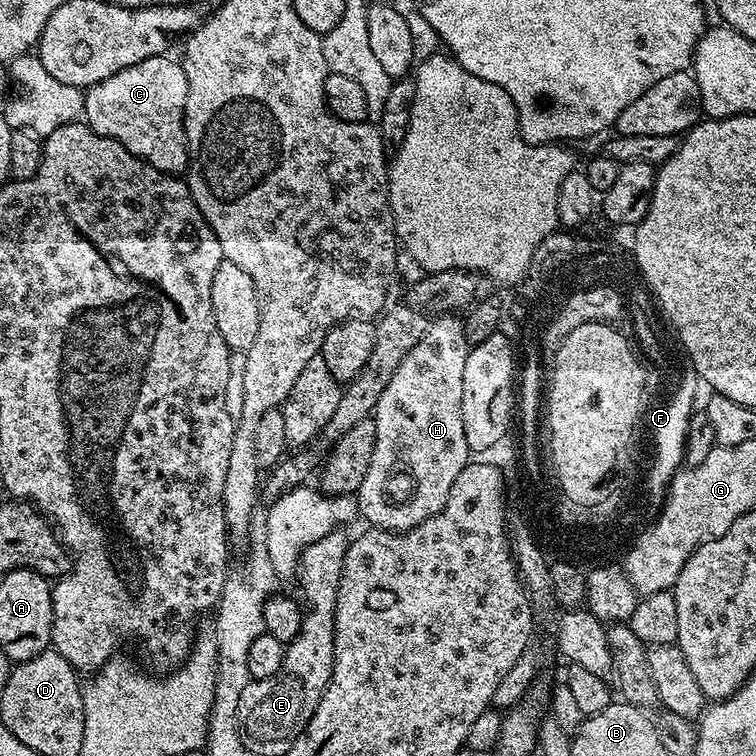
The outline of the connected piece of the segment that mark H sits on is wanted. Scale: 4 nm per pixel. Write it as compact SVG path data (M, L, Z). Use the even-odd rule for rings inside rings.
M444 314L433 319L424 329L424 336L416 343L414 350L402 358L398 370L394 370L394 378L390 378L386 390L382 390L382 398L378 398L378 406L374 413L376 437L374 438L374 458L370 458L370 470L366 470L366 478L362 478L362 486L356 491L356 506L361 517L365 516L373 528L383 528L390 532L407 532L416 528L426 518L438 514L462 470L470 462L470 453L466 446L466 430L462 430L462 370L466 370L468 357L468 336L464 333L464 322L459 315Z

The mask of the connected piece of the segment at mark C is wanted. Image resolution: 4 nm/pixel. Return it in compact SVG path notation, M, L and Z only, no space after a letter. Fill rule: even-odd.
M171 55L146 58L129 68L118 70L110 78L93 84L84 92L83 119L89 128L111 140L117 140L130 154L142 158L159 172L180 174L188 167L188 143L184 129L184 107L188 97L188 83L184 65L179 59L171 60Z

